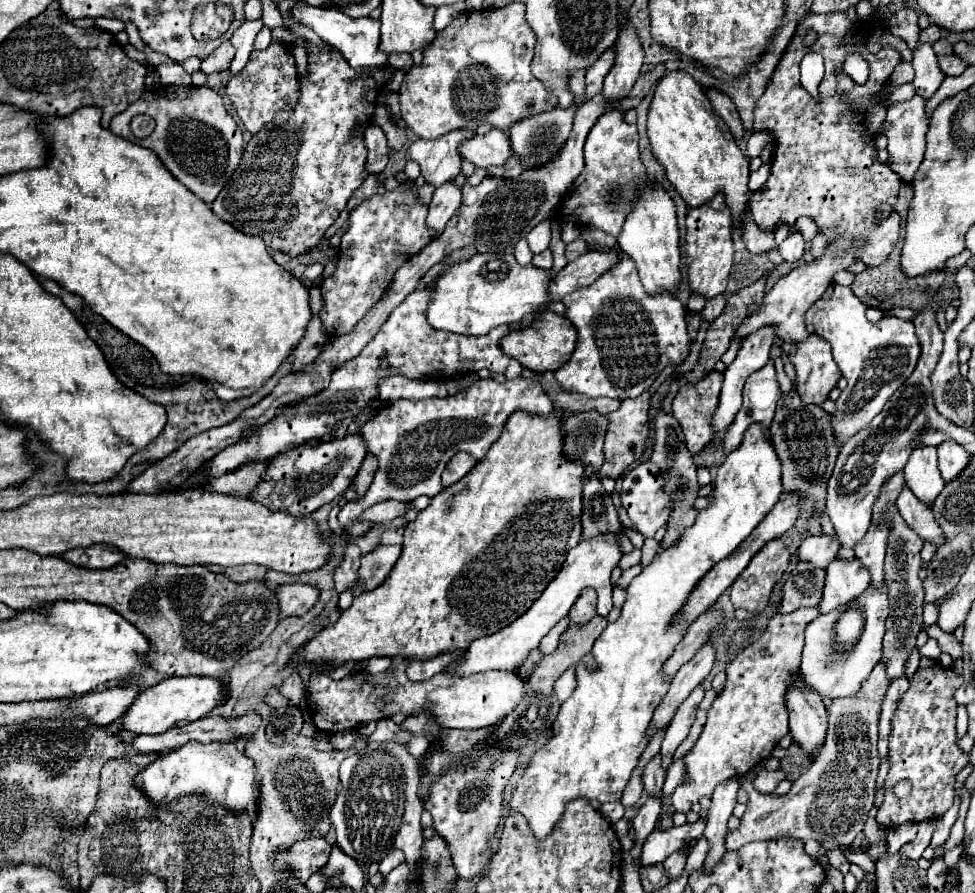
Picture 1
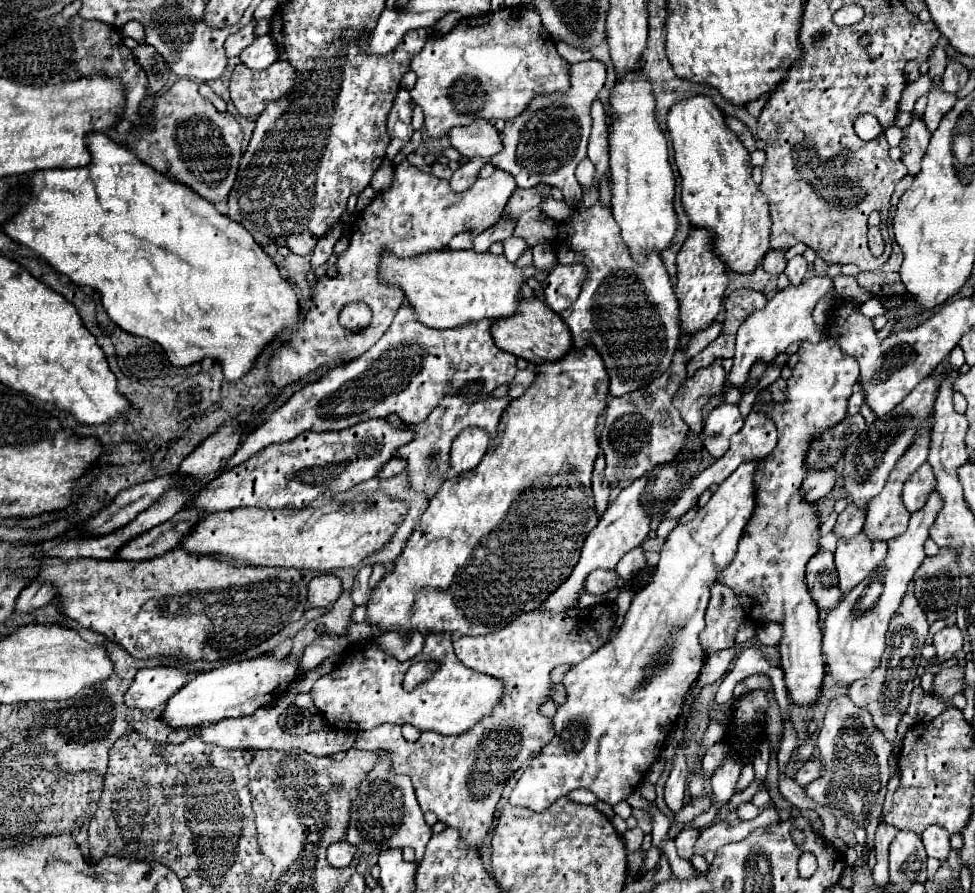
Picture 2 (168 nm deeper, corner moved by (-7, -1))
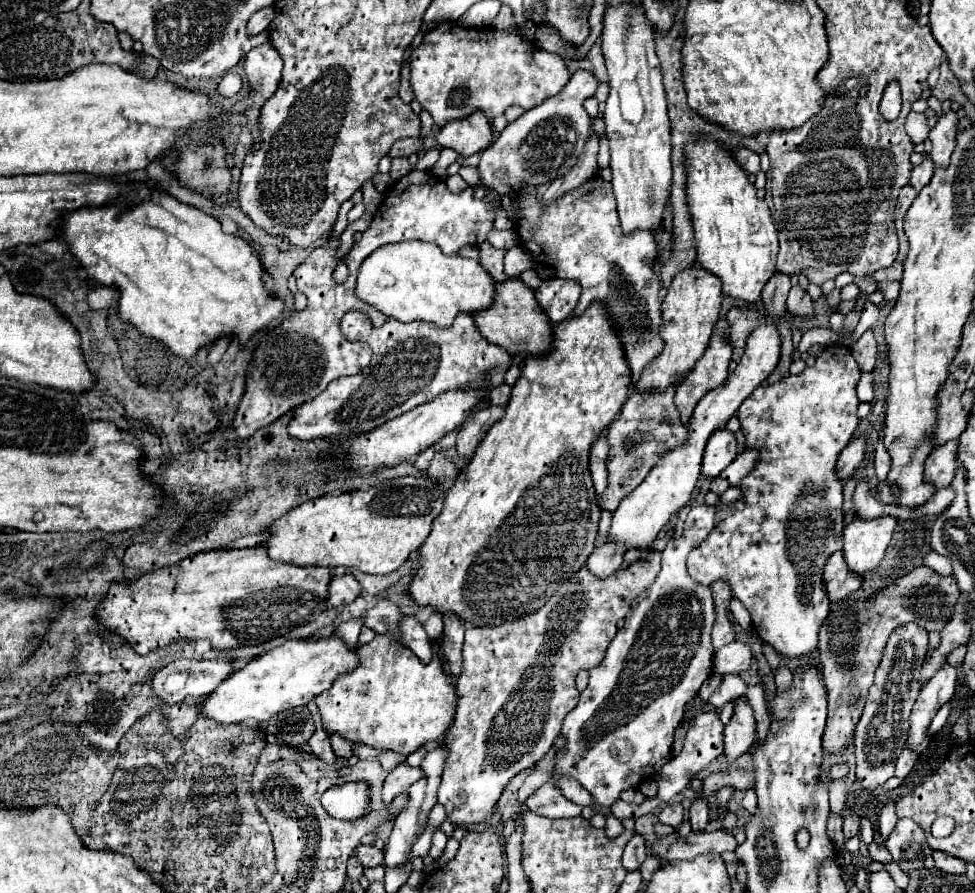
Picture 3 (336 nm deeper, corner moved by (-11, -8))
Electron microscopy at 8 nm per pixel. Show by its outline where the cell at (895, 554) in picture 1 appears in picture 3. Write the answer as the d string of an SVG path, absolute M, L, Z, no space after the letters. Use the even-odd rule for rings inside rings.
M909 622L891 632L883 658L875 670L875 682L869 690L869 698L863 716L855 730L855 780L863 790L875 790L895 776L895 764L905 748L909 714L919 694L919 672L927 654L927 630Z

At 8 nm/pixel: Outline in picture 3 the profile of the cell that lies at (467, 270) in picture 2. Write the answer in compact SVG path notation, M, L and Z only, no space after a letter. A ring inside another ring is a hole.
M397 242L373 250L359 268L355 294L365 304L401 322L425 320L435 326L451 326L457 314L479 312L493 302L495 282L477 260L445 256L431 242Z

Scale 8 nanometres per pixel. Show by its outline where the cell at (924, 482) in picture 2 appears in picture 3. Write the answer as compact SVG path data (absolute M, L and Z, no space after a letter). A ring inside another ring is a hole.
M957 440L945 442L943 446L935 448L925 462L925 480L931 482L937 490L947 488L951 484L951 478L955 478L957 448Z

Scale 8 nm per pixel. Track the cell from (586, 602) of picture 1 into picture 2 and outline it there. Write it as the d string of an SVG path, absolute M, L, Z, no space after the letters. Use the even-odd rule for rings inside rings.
M597 569L585 581L585 591L591 595L599 595L599 597L607 595L615 587L617 587L617 573L615 571Z

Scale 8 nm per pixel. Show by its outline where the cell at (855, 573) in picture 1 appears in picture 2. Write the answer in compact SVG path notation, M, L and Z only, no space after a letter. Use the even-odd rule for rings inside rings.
M863 533L853 537L851 541L837 541L835 551L835 567L839 573L839 589L841 593L849 593L855 585L859 585L883 559L887 557L887 543L869 541Z

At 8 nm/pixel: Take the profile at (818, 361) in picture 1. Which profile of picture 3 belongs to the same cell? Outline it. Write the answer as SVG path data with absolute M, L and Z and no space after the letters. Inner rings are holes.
M833 344L833 346L827 346L817 356L817 362L813 366L807 366L801 374L797 374L793 378L787 376L785 380L781 380L777 384L761 384L755 392L749 394L749 398L739 406L737 418L741 422L741 430L745 432L745 440L747 440L745 444L747 444L747 448L753 448L753 450L759 452L759 462L757 462L757 466L751 468L751 474L747 474L747 478L743 478L743 482L739 482L739 488L743 490L745 508L737 510L731 516L727 516L725 520L721 520L721 524L707 536L707 542L701 542L701 546L695 548L687 558L687 570L699 584L711 586L713 580L727 578L729 584L731 584L733 596L739 598L745 604L745 608L749 610L751 620L753 620L753 628L757 630L759 638L763 642L771 644L779 654L783 654L787 658L803 658L803 656L809 656L813 650L817 650L817 632L819 632L821 624L825 622L825 618L829 614L829 598L827 598L825 586L823 586L823 566L833 552L843 548L843 528L845 528L845 524L843 524L843 518L845 518L845 512L843 512L843 482L837 478L835 462L837 462L841 450L849 444L849 440L851 440L851 436L853 436L853 432L859 424L859 418L857 418L859 398L857 398L857 392L855 392L859 376L861 376L861 370L859 370L855 358L851 356L851 350L843 344Z

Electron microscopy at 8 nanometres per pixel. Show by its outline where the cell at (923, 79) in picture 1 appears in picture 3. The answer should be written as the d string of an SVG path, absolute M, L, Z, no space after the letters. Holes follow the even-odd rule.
M949 112L939 118L937 126L931 130L931 162L935 168L947 168L949 158L955 150L955 126L957 126L957 114Z

